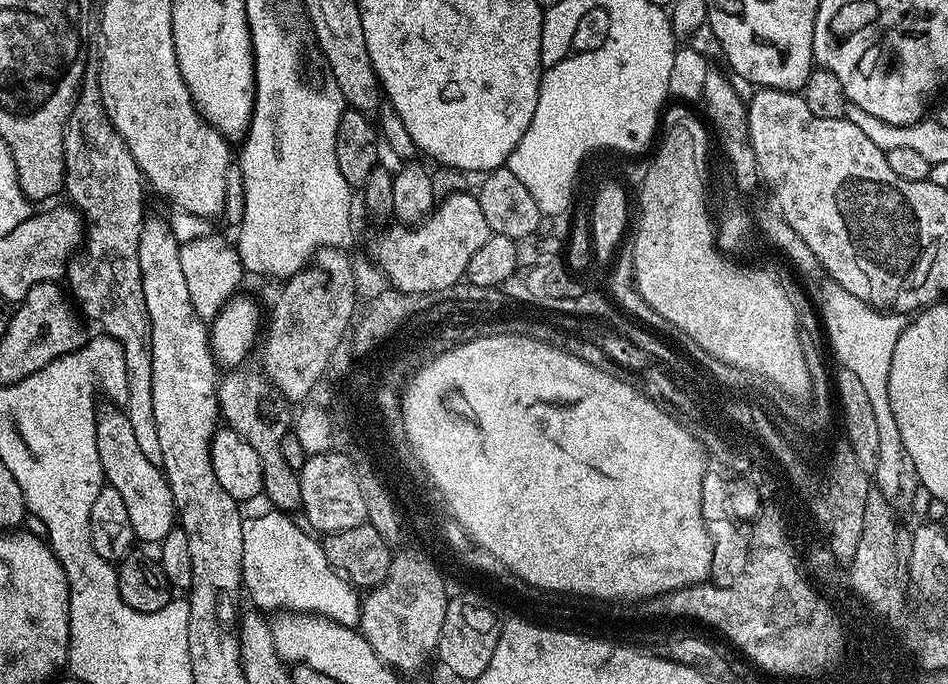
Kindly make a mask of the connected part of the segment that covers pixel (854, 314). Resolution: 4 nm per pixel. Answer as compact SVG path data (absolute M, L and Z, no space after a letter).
M833 280L826 281L820 294L820 318L828 346L832 348L838 363L843 369L858 376L868 396L868 402L874 411L879 445L873 476L877 489L885 496L896 512L906 510L910 502L920 492L917 470L910 454L906 453L902 445L898 424L894 419L894 412L890 407L889 372L890 362L893 360L894 346L906 323L901 313L887 313L875 309L868 301L850 294L844 287Z

